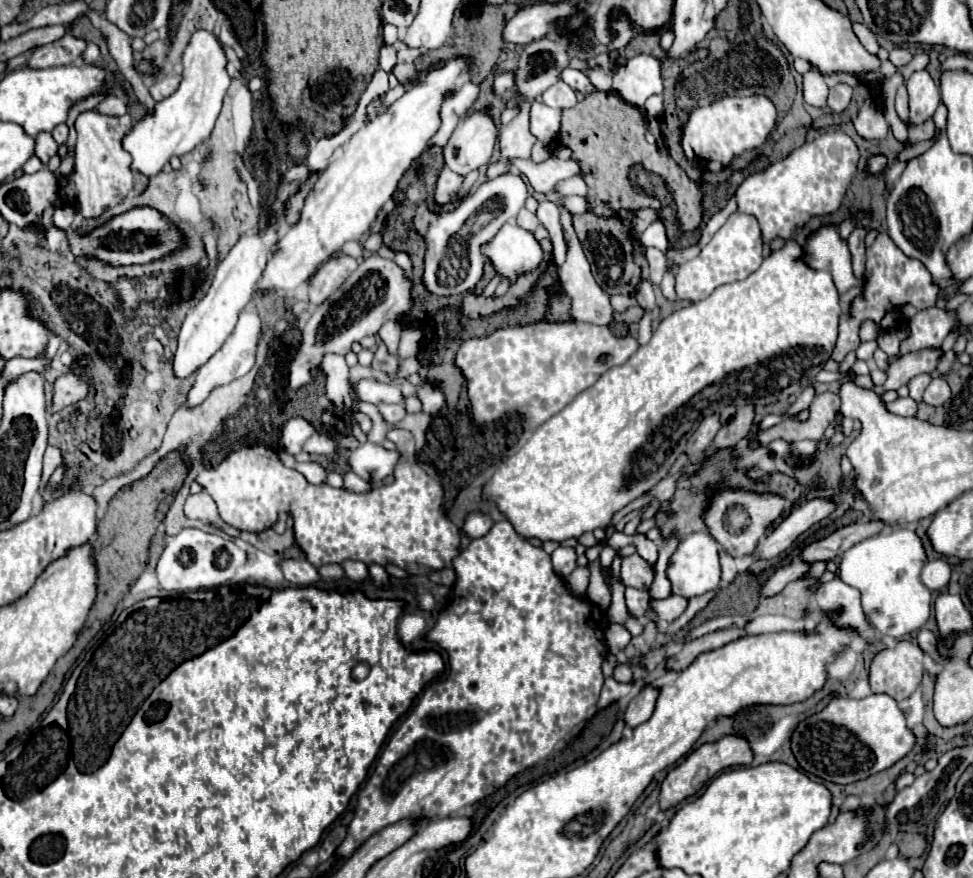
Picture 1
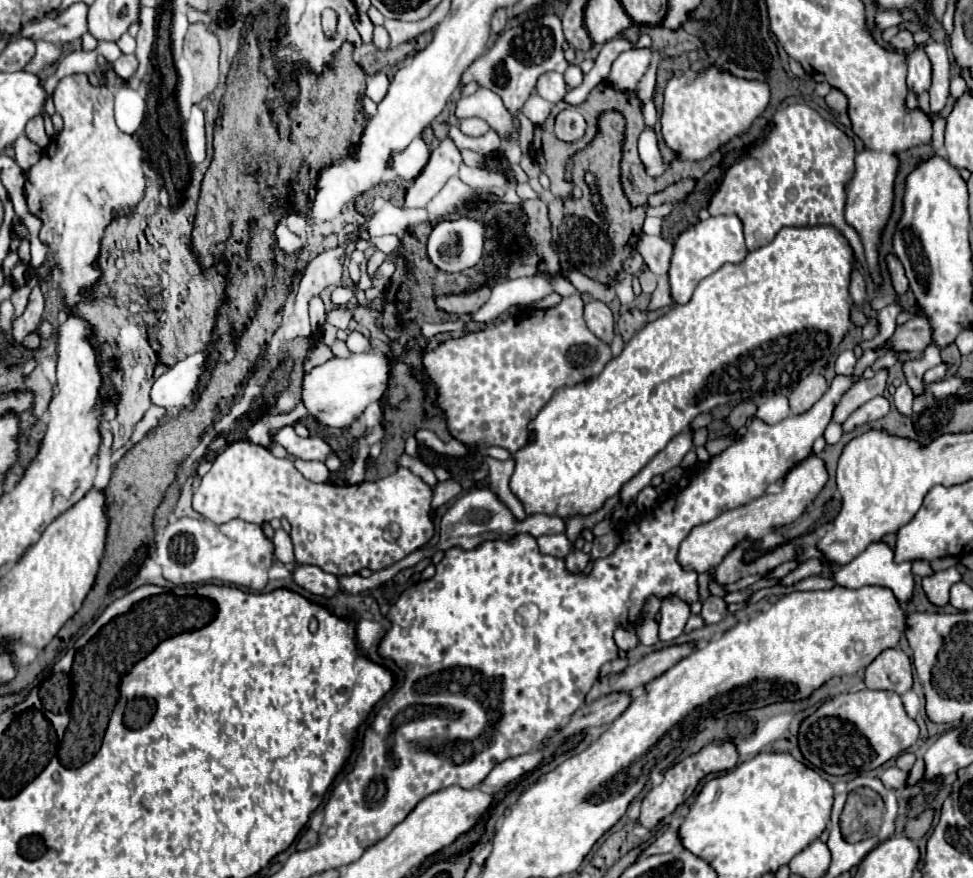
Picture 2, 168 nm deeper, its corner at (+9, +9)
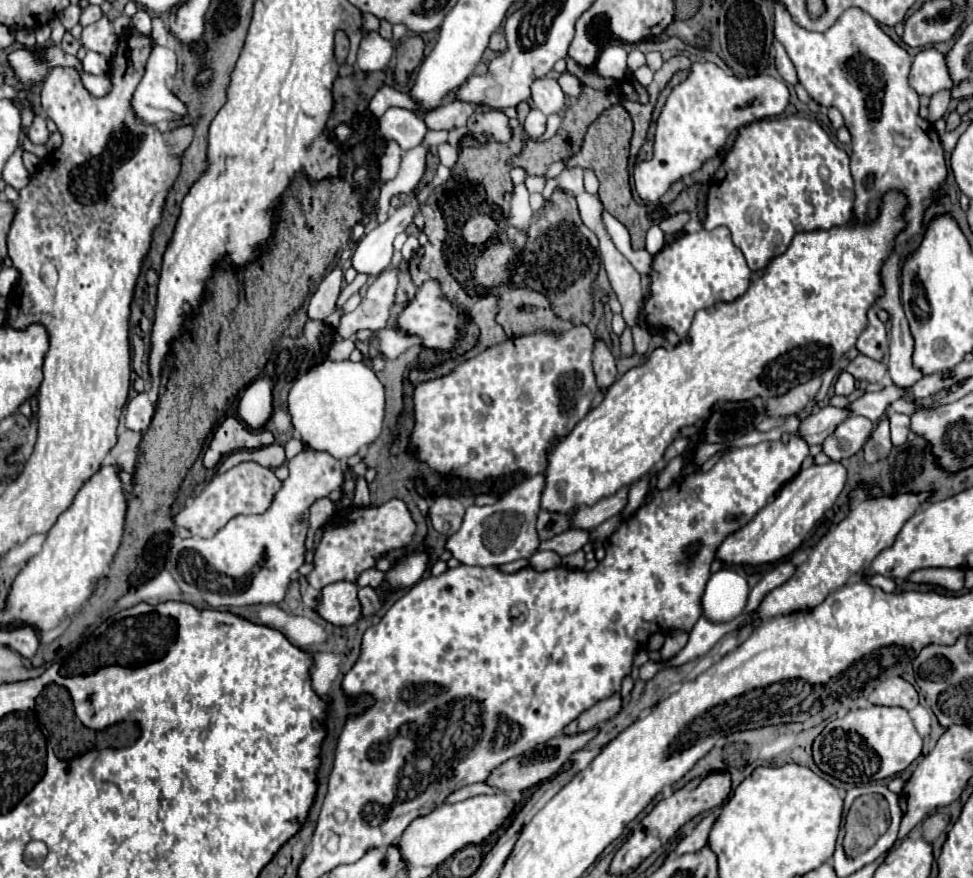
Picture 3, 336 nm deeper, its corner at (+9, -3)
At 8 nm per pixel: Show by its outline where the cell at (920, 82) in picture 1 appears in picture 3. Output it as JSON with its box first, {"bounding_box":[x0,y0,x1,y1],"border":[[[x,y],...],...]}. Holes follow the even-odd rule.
{"bounding_box":[909,47,955,95],"border":[[[933,47],[921,49],[913,61],[909,83],[919,95],[935,95],[941,89],[953,89],[955,83],[949,75],[947,59]]]}

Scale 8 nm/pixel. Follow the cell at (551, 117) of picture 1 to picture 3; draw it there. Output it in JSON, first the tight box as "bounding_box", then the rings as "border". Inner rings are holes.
{"bounding_box":[525,109,547,141],"border":[[[531,109],[525,119],[527,137],[533,141],[539,141],[539,137],[545,133],[545,123],[547,123],[547,117],[543,113],[539,113],[539,109]]]}

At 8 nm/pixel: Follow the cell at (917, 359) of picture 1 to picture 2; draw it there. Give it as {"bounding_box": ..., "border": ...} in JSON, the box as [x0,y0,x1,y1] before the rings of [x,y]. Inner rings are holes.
{"bounding_box":[833,369,889,423],"border":[[[879,369],[875,373],[873,379],[859,379],[845,395],[843,395],[843,401],[835,407],[835,417],[833,421],[837,423],[843,423],[853,411],[857,411],[861,405],[865,405],[869,399],[877,397],[877,395],[883,395],[885,393],[885,383],[887,383],[887,377],[889,377],[889,369]]]}

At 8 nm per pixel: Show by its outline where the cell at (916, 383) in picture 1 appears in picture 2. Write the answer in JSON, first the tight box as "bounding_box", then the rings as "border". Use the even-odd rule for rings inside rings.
{"bounding_box":[893,381,913,415],"border":[[[903,381],[903,383],[897,387],[897,391],[895,391],[895,395],[893,395],[893,405],[895,405],[903,415],[911,413],[913,391],[911,391],[911,387],[907,385],[907,381]]]}

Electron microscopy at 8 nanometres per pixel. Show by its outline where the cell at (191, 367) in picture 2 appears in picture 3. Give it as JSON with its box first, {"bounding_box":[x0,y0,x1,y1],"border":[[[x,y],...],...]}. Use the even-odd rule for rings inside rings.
{"bounding_box":[123,393,155,433],"border":[[[137,393],[123,409],[123,425],[131,431],[145,433],[151,425],[155,405],[149,401],[147,393]]]}

